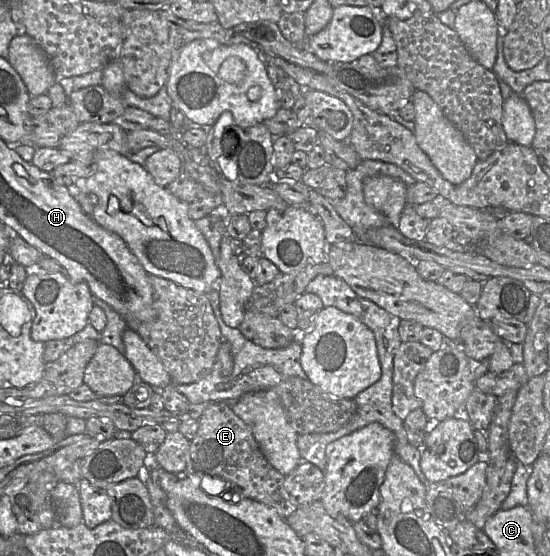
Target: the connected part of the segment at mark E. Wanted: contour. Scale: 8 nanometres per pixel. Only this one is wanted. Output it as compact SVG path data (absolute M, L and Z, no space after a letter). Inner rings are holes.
M226 402L209 403L202 413L198 420L196 436L190 441L188 464L183 475L200 476L200 487L202 479L207 475L221 478L238 489L244 497L257 500L276 509L284 519L287 519L298 508L285 489L285 476L270 465L256 442L250 427L233 412L231 405Z

